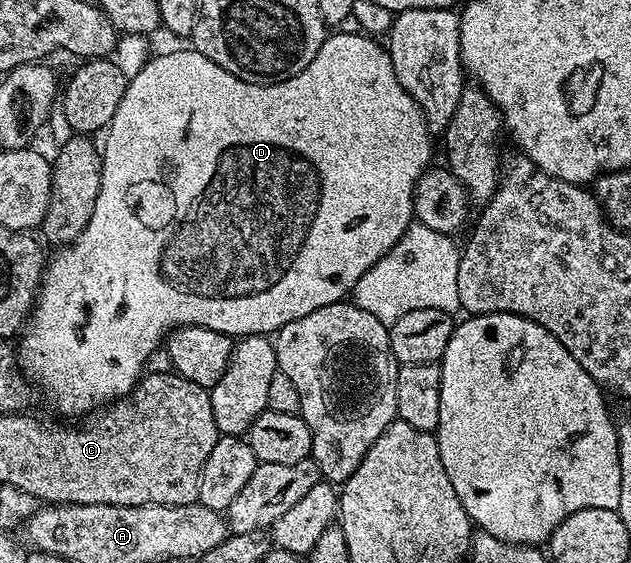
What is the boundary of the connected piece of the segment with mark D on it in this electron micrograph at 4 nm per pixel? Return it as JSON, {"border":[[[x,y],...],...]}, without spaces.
{"border":[[[343,32],[332,33],[325,39],[317,52],[317,56],[313,56],[313,60],[309,60],[309,64],[305,64],[305,68],[301,68],[301,72],[297,72],[297,76],[293,76],[284,82],[271,82],[267,86],[263,86],[259,82],[246,82],[237,76],[233,76],[233,72],[225,72],[225,68],[221,68],[221,64],[213,64],[213,60],[209,60],[209,56],[201,56],[201,52],[197,52],[193,48],[171,50],[168,54],[156,53],[147,59],[147,63],[143,65],[141,72],[137,72],[137,76],[129,79],[125,96],[113,116],[111,125],[106,127],[105,135],[107,134],[107,139],[101,142],[103,171],[101,172],[101,192],[97,196],[97,208],[93,208],[93,216],[89,216],[89,224],[85,224],[81,236],[77,236],[75,242],[71,245],[56,249],[52,258],[50,255],[43,272],[43,282],[39,286],[39,296],[35,300],[29,321],[21,331],[21,337],[18,339],[20,342],[17,342],[19,369],[28,379],[34,380],[36,383],[39,381],[44,386],[43,394],[55,405],[57,413],[68,414],[71,417],[68,419],[75,420],[78,419],[75,418],[78,414],[91,416],[100,408],[106,407],[116,400],[126,398],[135,389],[140,378],[144,377],[145,369],[143,370],[143,365],[150,360],[151,353],[158,346],[160,349],[164,345],[167,335],[180,326],[204,326],[205,328],[213,328],[213,332],[221,332],[228,336],[246,336],[249,334],[271,336],[285,324],[289,324],[293,320],[301,320],[305,316],[309,316],[309,312],[317,312],[317,308],[325,308],[334,302],[344,301],[354,291],[357,280],[361,280],[361,276],[365,276],[365,272],[369,268],[373,268],[373,264],[377,264],[377,260],[381,260],[381,256],[385,256],[385,252],[389,252],[389,248],[393,248],[393,244],[397,244],[397,240],[401,240],[401,236],[413,222],[415,212],[413,196],[415,195],[417,180],[433,162],[433,159],[431,159],[433,132],[428,128],[417,100],[413,100],[413,96],[409,96],[409,92],[405,92],[405,88],[401,88],[401,80],[397,80],[397,76],[393,72],[391,56],[386,49],[380,43],[378,46],[375,43],[378,41],[374,37],[362,32],[354,32],[355,34],[339,33]]]}

